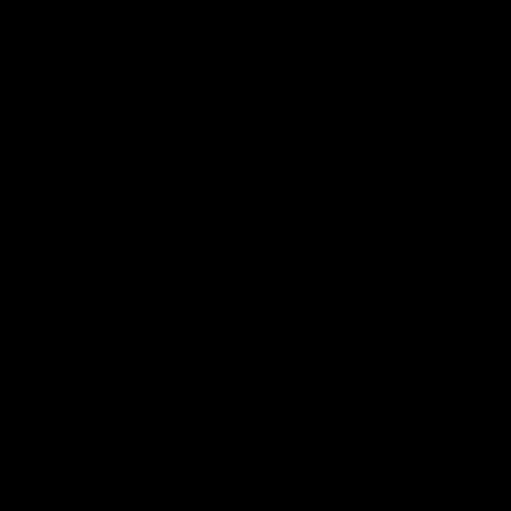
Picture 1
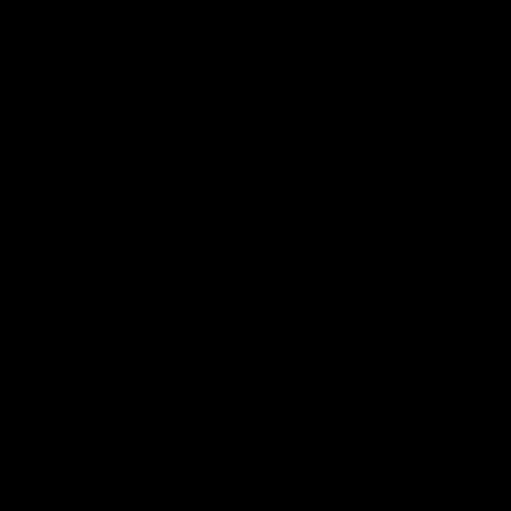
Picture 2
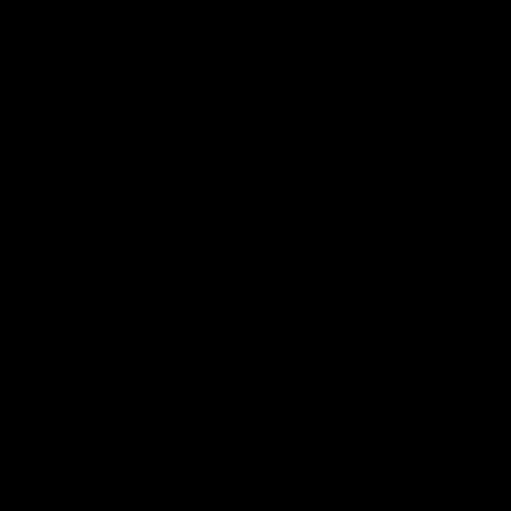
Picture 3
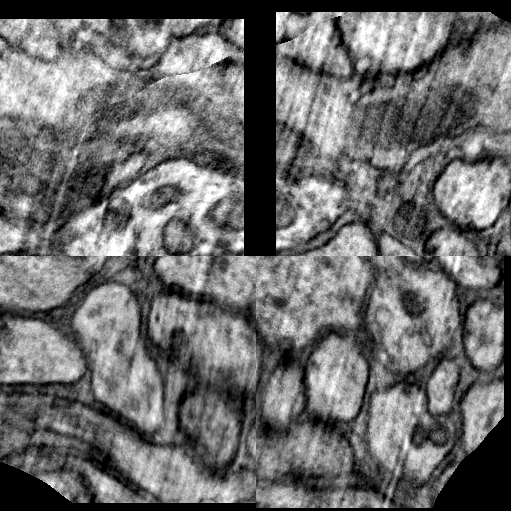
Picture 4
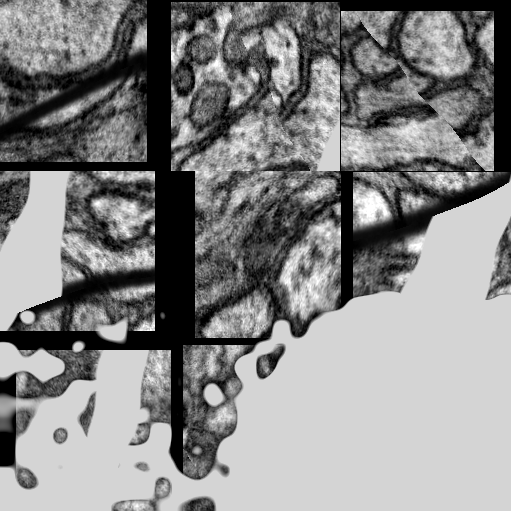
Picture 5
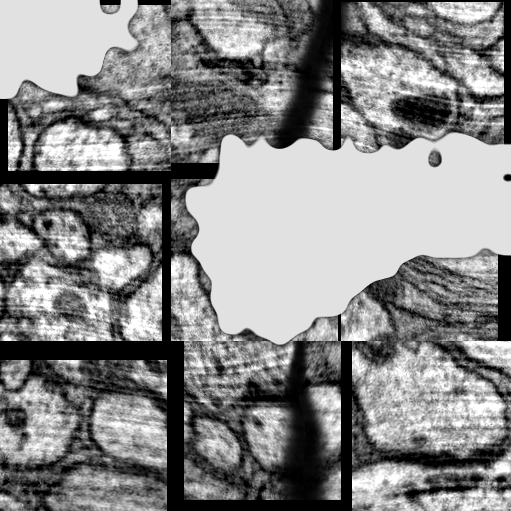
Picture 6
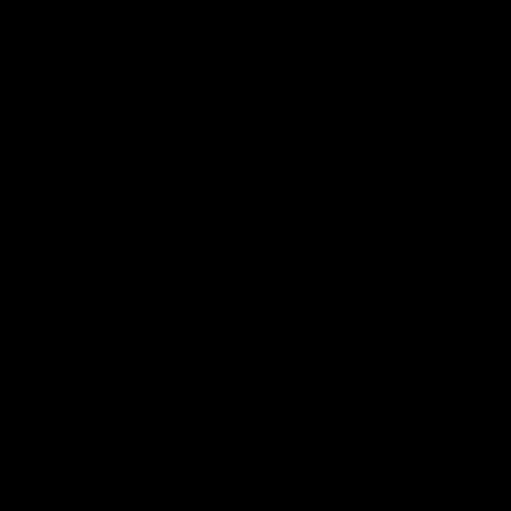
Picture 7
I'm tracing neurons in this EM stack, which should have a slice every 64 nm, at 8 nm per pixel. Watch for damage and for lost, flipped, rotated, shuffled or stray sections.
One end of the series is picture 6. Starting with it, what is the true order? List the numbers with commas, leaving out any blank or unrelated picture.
6, 4, 5

